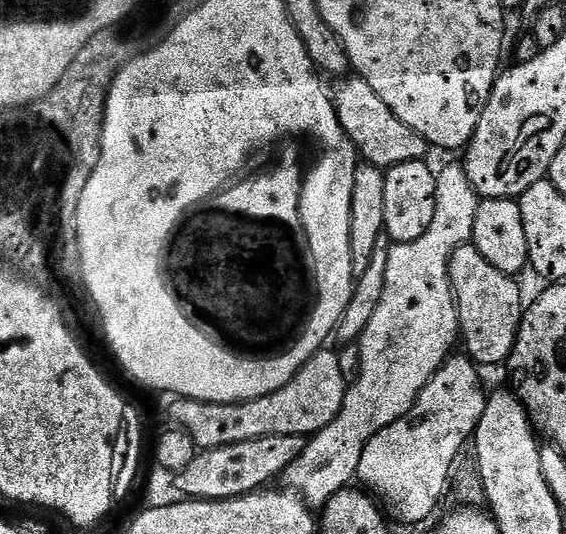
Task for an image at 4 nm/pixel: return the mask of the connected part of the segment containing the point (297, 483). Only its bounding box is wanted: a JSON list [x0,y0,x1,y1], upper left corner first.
[283,164,482,507]

